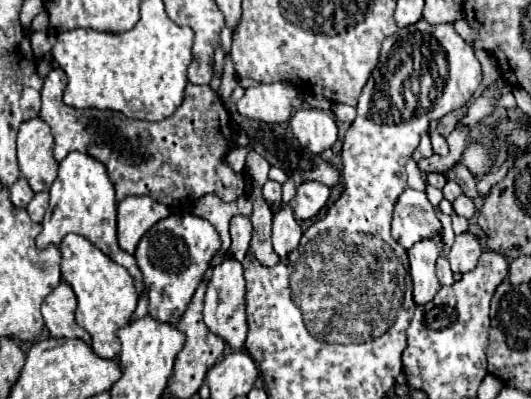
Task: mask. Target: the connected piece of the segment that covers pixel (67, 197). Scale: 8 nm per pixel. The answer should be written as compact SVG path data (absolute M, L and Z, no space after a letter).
M70 152L60 162L58 178L50 188L50 206L42 220L42 232L36 236L36 246L38 248L46 248L50 244L58 246L66 234L80 234L88 238L106 256L110 256L114 262L118 262L130 272L130 276L134 278L138 296L146 292L142 272L134 256L124 252L116 240L116 198L114 198L114 186L108 178L108 172L100 160L82 152Z

